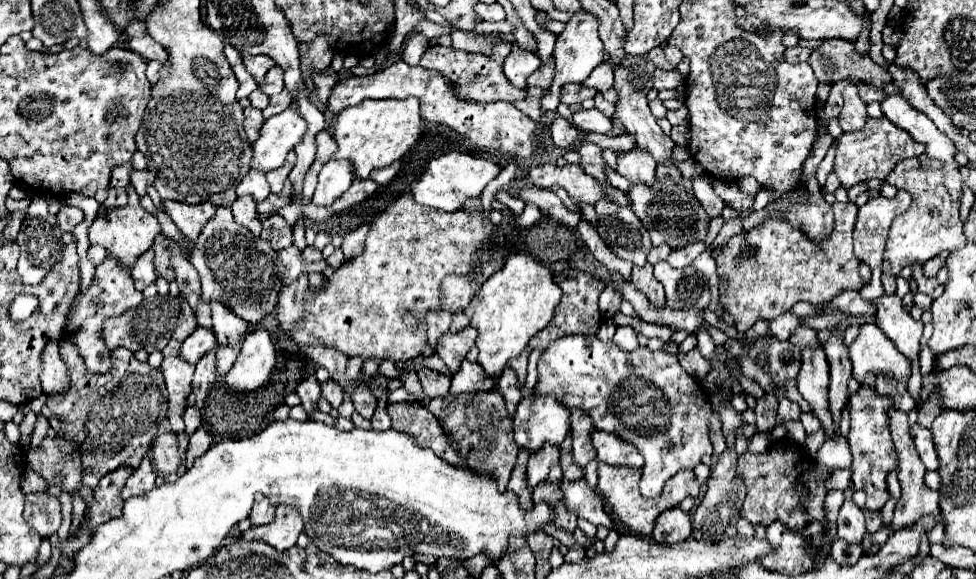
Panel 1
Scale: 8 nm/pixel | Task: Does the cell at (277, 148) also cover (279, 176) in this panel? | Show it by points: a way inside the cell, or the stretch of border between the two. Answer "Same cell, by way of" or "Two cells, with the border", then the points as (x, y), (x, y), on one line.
Two cells, with the border (266, 173), (276, 170), (277, 168), (283, 166), (287, 154), (289, 154), (289, 152), (292, 151)

